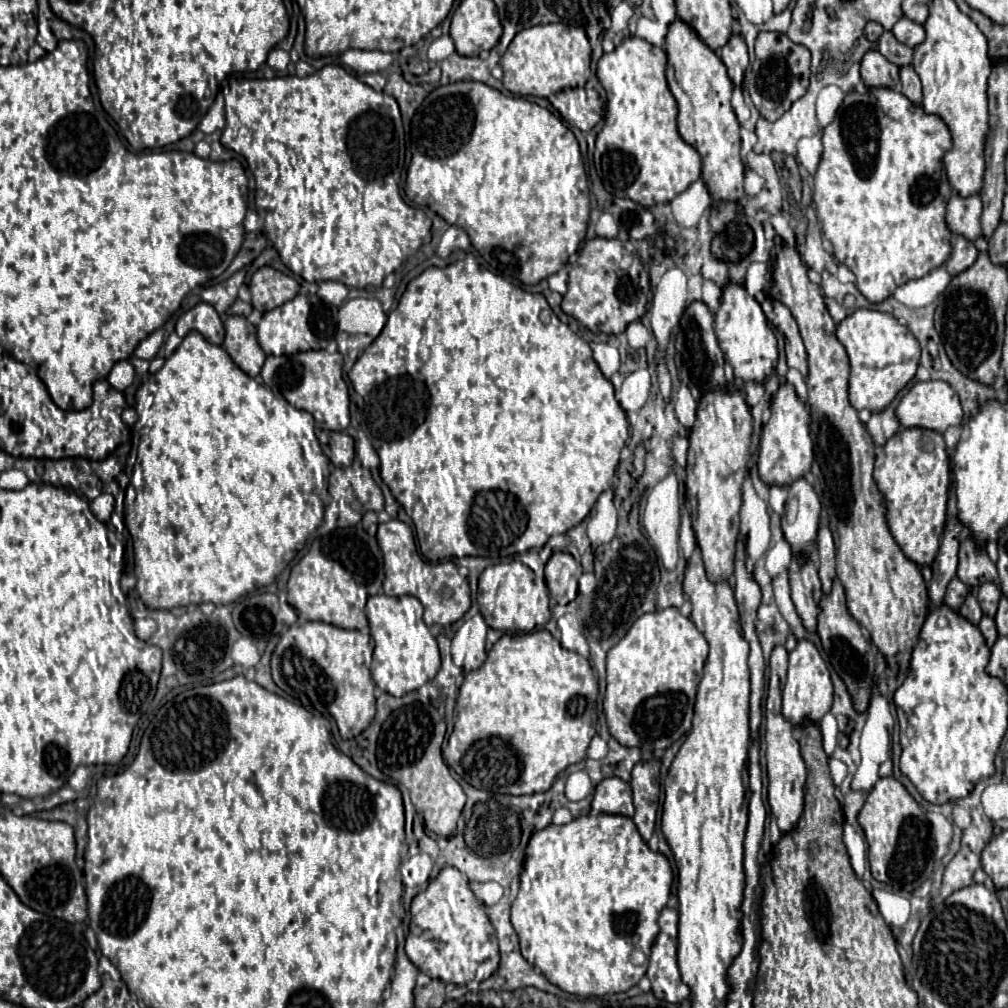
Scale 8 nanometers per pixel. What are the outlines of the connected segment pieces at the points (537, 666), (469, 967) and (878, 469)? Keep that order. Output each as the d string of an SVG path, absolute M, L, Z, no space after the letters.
M543 628L531 634L503 634L481 668L465 674L457 698L457 718L443 758L467 784L493 794L535 794L547 792L567 766L587 758L591 738L597 734L595 700L597 678L589 660L563 650Z
M453 866L443 868L429 886L413 898L411 926L405 944L409 960L439 978L445 984L467 984L471 980L487 980L499 966L497 934L491 926L485 906L475 898L469 880Z
M901 428L893 438L883 446L883 456L875 464L873 474L879 490L887 502L887 522L895 542L901 546L903 554L915 562L919 568L931 566L939 554L941 534L947 518L947 494L949 494L949 464L945 454L943 434L925 428Z

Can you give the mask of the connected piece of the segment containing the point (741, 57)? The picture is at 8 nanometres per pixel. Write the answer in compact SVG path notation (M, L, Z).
M733 34L729 38L729 42L721 48L721 60L727 66L729 78L735 84L741 84L743 80L743 72L749 66L749 54L747 54L747 44L743 40L743 36Z

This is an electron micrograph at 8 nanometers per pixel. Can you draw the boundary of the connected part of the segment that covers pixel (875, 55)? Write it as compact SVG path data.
M871 50L861 62L861 80L867 88L897 88L899 66L891 64L879 52Z

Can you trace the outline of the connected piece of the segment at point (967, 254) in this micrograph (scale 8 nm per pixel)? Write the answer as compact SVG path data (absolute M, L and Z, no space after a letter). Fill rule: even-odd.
M955 234L953 236L953 252L951 252L951 258L947 262L947 268L949 268L949 274L959 274L963 272L967 266L971 266L977 258L977 248L971 240Z

